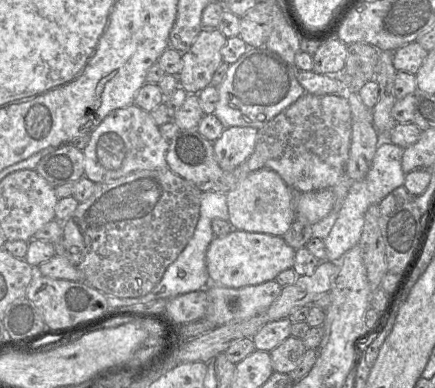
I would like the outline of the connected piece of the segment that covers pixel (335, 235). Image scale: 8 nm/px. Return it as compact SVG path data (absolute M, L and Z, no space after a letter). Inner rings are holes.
M382 139L365 178L350 183L349 191L341 204L338 217L327 237L323 239L328 261L339 262L351 248L356 246L360 240L364 216L368 208L373 204L378 204L393 190L404 185L406 174L402 169L403 154L404 149L402 147Z

